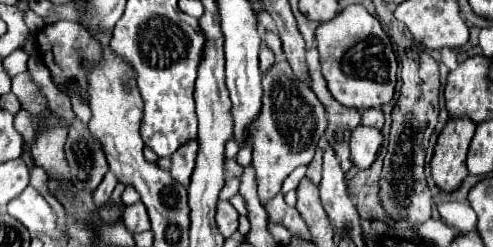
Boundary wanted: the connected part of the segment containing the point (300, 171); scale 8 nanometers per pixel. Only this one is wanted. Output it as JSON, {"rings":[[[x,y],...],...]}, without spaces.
{"rings":[[[304,165],[296,167],[296,169],[294,169],[294,171],[288,175],[288,179],[284,181],[284,185],[282,185],[282,193],[288,193],[288,191],[296,189],[296,187],[300,185],[300,181],[302,181],[304,173],[306,173],[306,167],[304,167]]]}

